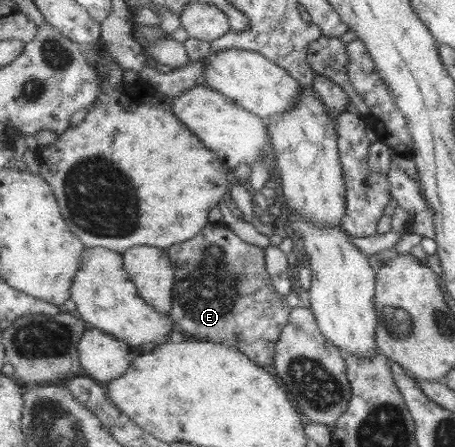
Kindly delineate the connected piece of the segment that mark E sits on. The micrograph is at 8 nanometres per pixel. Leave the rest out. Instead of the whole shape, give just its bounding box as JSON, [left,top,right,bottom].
[167,217,293,367]

